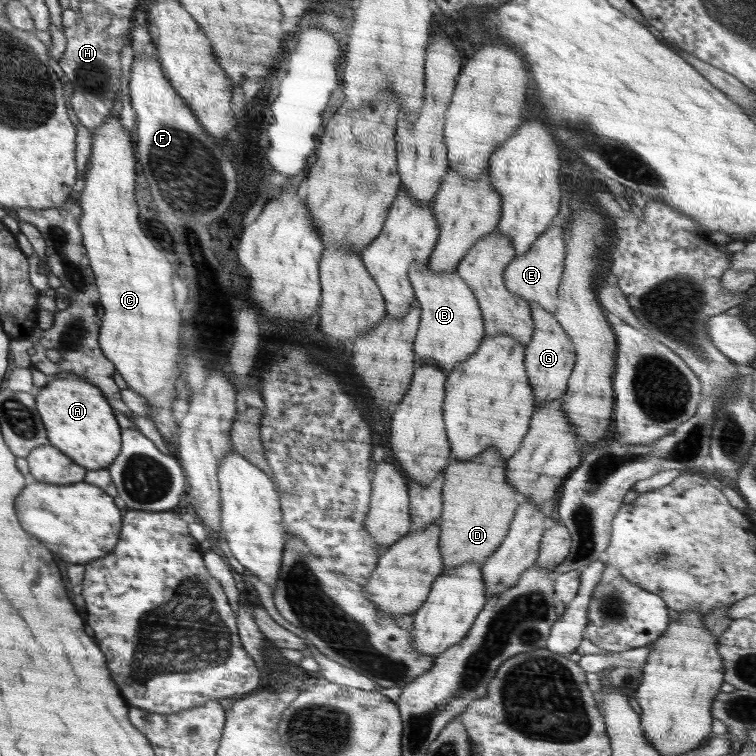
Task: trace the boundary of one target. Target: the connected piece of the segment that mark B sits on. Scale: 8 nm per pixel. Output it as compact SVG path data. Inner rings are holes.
M428 266L422 271L412 267L409 279L421 312L413 346L417 356L416 364L428 363L430 359L448 375L455 369L456 363L466 360L478 349L480 341L485 337L480 305L457 269L436 272Z

